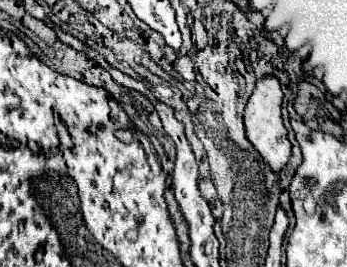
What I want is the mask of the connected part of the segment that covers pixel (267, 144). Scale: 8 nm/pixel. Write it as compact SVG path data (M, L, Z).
M270 75L270 77L264 77L264 79L256 81L256 89L250 95L250 99L246 103L246 109L244 109L246 137L254 145L254 149L262 155L264 163L268 163L274 173L280 171L290 159L290 141L286 137L286 127L282 123L280 105L282 105L282 89L280 89L278 79Z

